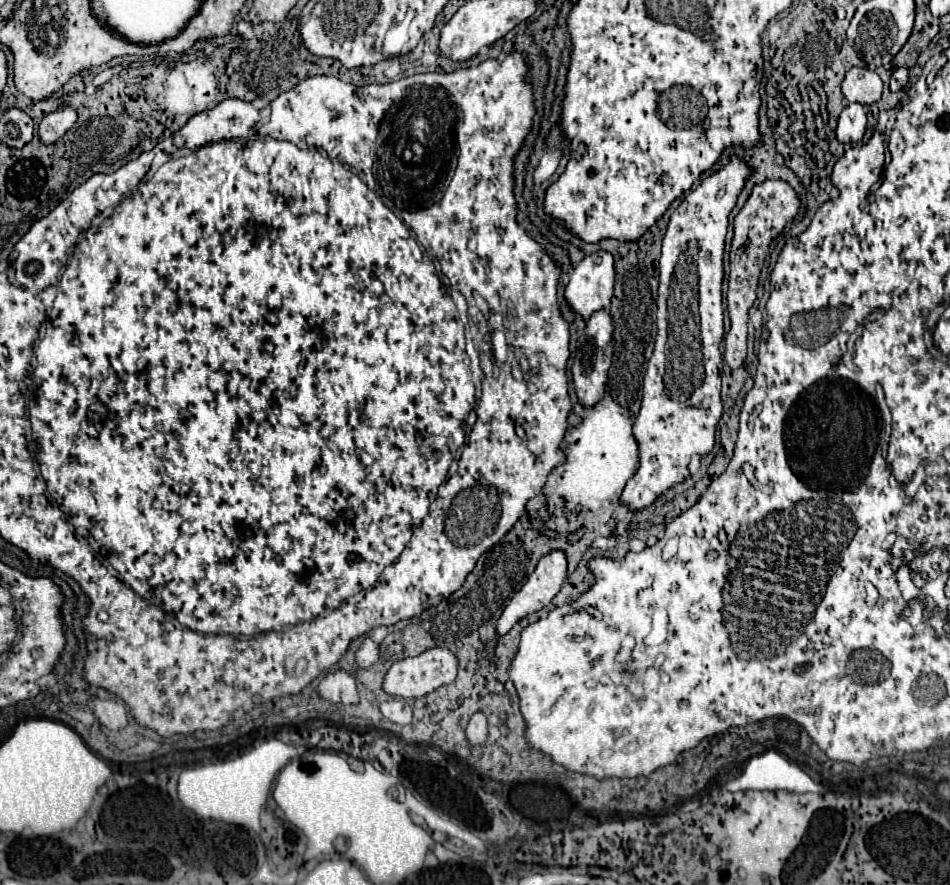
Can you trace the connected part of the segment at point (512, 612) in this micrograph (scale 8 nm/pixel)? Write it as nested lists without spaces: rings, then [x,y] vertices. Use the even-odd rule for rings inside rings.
[[[553,549],[551,553],[543,555],[535,571],[529,575],[525,585],[515,593],[515,597],[499,617],[497,633],[505,635],[519,619],[549,605],[551,599],[559,593],[565,579],[567,579],[565,553],[559,549]]]

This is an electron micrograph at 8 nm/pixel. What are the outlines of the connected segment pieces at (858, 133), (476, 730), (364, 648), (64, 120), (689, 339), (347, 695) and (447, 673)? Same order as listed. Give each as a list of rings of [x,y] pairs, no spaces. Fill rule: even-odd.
[[[847,105],[837,121],[837,139],[841,143],[853,143],[853,141],[861,141],[863,133],[867,127],[867,117],[865,117],[865,109],[863,105]]]
[[[475,713],[467,725],[467,739],[471,745],[481,745],[487,739],[487,719],[483,713]]]
[[[365,639],[357,651],[357,665],[359,667],[369,667],[371,661],[377,661],[379,657],[379,649],[377,643],[373,643],[371,639]]]
[[[61,105],[59,109],[45,115],[43,121],[39,123],[41,141],[43,143],[55,143],[59,137],[63,137],[71,129],[71,125],[75,121],[77,121],[75,109],[71,109],[69,105]]]
[[[731,155],[729,163],[725,167],[721,167],[719,171],[707,175],[689,195],[685,195],[683,203],[673,211],[671,215],[671,221],[669,221],[669,227],[667,227],[667,233],[663,237],[663,253],[661,253],[661,259],[659,259],[659,297],[657,297],[657,341],[655,341],[655,351],[653,351],[653,357],[649,359],[649,365],[647,365],[647,371],[645,371],[645,377],[643,377],[643,401],[641,401],[641,411],[633,423],[633,435],[637,439],[637,445],[639,445],[639,455],[641,455],[641,465],[637,469],[637,473],[627,481],[625,489],[623,489],[623,495],[621,495],[621,501],[631,505],[633,509],[643,509],[647,507],[649,503],[653,503],[665,489],[669,489],[671,485],[677,485],[681,483],[689,471],[687,471],[687,465],[689,465],[689,459],[693,455],[705,455],[713,449],[715,445],[715,427],[717,427],[717,421],[723,413],[723,405],[721,405],[721,397],[719,397],[719,391],[721,391],[721,377],[719,377],[719,371],[721,371],[721,351],[719,351],[719,343],[723,341],[723,295],[721,295],[721,283],[723,283],[723,249],[725,249],[725,235],[727,235],[727,225],[729,225],[729,213],[733,211],[735,203],[737,203],[737,197],[741,193],[741,189],[745,187],[745,181],[751,177],[753,173],[753,167],[739,155]]]
[[[329,673],[321,683],[319,683],[319,693],[331,703],[345,703],[345,705],[357,705],[359,703],[359,693],[355,687],[355,679],[345,673]]]
[[[433,647],[433,649],[427,649],[425,653],[421,653],[417,657],[407,657],[407,659],[401,659],[401,661],[393,663],[387,677],[385,677],[383,689],[389,695],[403,697],[403,699],[423,697],[423,695],[439,689],[441,685],[453,683],[455,677],[457,677],[457,669],[459,669],[459,661],[457,661],[453,651],[443,649],[443,647]]]

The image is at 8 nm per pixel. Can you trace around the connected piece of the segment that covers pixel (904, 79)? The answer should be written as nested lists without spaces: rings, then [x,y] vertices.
[[[901,67],[893,71],[889,87],[892,92],[897,92],[906,87],[909,80],[909,70]]]

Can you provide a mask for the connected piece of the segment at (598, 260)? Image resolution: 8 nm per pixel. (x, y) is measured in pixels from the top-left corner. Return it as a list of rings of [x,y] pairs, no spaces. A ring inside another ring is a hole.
[[[597,251],[583,257],[583,261],[573,269],[565,287],[565,299],[575,313],[579,313],[583,319],[589,319],[591,313],[609,307],[613,283],[613,255],[607,251]]]

